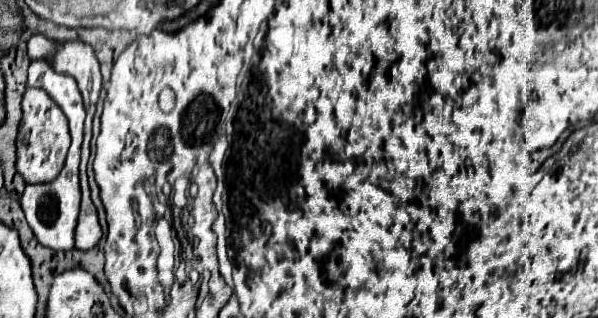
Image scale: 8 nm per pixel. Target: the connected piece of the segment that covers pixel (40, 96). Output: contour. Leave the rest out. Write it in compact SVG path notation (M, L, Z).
M26 88L22 94L22 122L16 138L16 170L28 184L52 182L58 178L70 148L68 120L60 106L42 88Z

